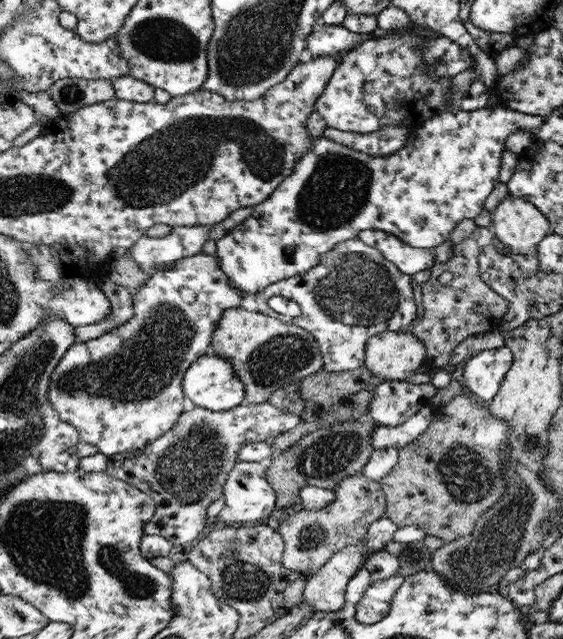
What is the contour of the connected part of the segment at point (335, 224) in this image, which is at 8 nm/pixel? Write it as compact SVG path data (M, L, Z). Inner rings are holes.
M450 105L443 114L435 115L430 119L427 119L422 125L418 125L416 132L418 136L412 140L409 144L402 147L401 150L394 152L384 157L372 156L360 151L356 151L352 147L346 147L336 140L328 139L327 137L318 138L313 145L313 148L309 150L306 155L303 155L294 166L293 173L277 187L277 190L266 199L265 202L254 206L252 215L242 225L234 227L228 235L218 239L215 256L220 261L221 269L229 276L233 286L238 288L244 296L248 293L254 293L255 295L261 293L266 287L272 285L274 282L280 282L283 279L294 277L306 273L306 271L313 270L321 262L321 255L331 251L337 243L345 242L353 238L357 238L362 231L376 230L384 231L397 236L398 239L404 240L406 244L410 244L412 247L419 247L422 249L434 249L438 245L448 241L450 237L450 231L454 229L454 225L460 221L460 219L471 219L477 217L478 214L482 214L485 210L486 199L492 194L492 191L496 189L497 183L500 181L501 162L504 158L504 153L507 149L507 142L511 135L519 129L519 131L532 131L536 132L540 129L541 125L545 122L545 117L539 115L523 114L519 111L514 111L508 107L494 107L476 109L474 111L466 111L458 105Z

